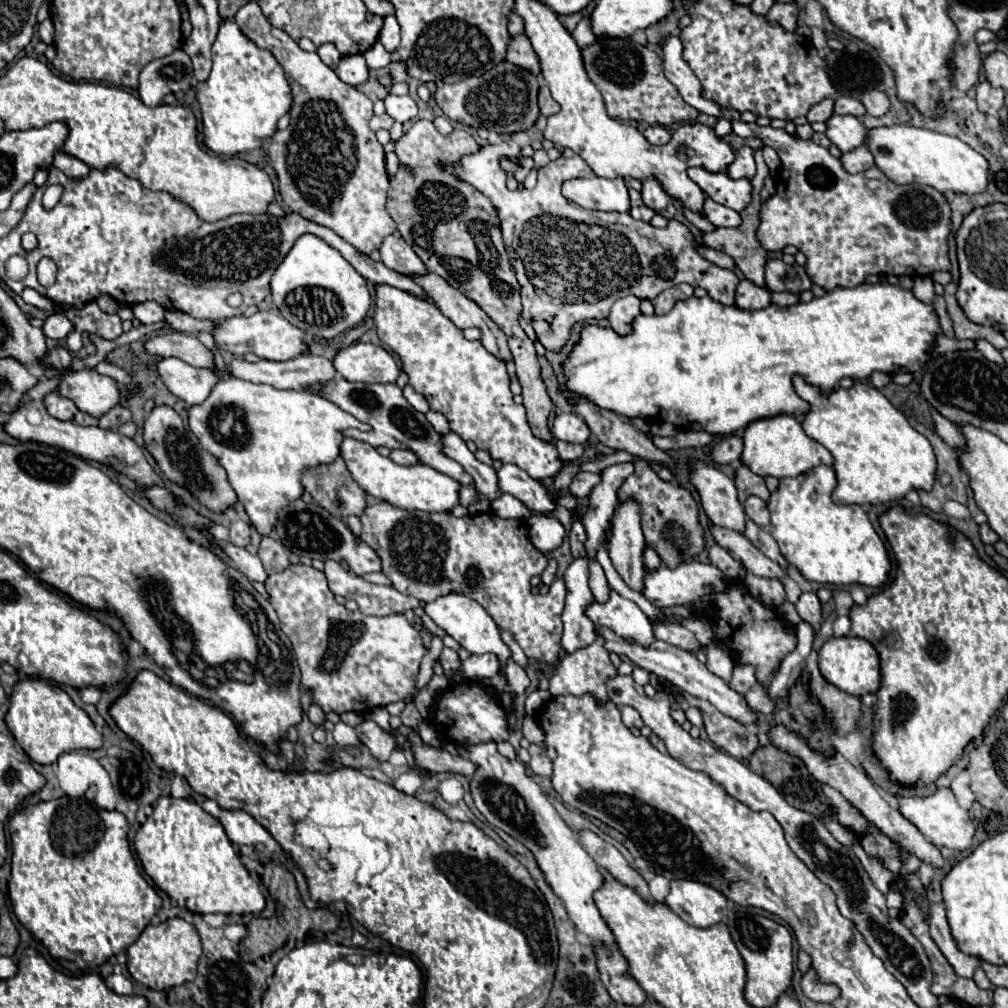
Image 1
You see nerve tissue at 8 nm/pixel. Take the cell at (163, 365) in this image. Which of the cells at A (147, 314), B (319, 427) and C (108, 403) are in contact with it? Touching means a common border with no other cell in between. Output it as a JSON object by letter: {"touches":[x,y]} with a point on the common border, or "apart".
{"A":"apart","B":{"touches":[208,394]},"C":"apart"}

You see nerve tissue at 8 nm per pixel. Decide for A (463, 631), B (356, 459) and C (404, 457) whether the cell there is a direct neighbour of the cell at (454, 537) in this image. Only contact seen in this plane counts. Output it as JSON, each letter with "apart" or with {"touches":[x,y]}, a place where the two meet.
{"A":{"touches":[472,600]},"B":{"touches":[410,509]},"C":"apart"}

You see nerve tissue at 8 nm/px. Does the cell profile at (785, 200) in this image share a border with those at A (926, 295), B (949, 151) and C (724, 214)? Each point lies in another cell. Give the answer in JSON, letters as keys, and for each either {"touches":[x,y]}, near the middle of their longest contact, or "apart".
{"A":{"touches":[920,276]},"B":{"touches":[909,182]},"C":"apart"}

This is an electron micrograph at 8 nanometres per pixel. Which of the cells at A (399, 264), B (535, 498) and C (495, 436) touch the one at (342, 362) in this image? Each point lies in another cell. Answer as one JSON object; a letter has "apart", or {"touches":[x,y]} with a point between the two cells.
{"A":"apart","B":"apart","C":{"touches":[386,348]}}

